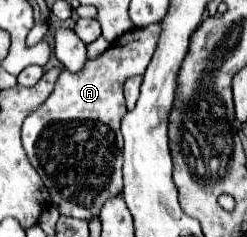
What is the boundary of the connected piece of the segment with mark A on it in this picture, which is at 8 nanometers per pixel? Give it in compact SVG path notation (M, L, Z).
M161 23L147 25L141 29L131 29L131 31L123 33L103 55L87 61L83 71L79 71L79 73L63 71L59 75L59 81L57 81L51 97L23 121L23 131L21 131L23 149L29 157L29 163L35 167L35 171L43 177L45 185L49 187L49 193L53 199L51 205L59 213L79 217L79 219L91 219L93 215L97 215L101 211L101 205L111 195L115 195L123 189L123 181L121 181L123 135L119 131L121 117L125 115L123 85L127 81L127 77L145 73L145 69L155 53L159 33L161 33Z

